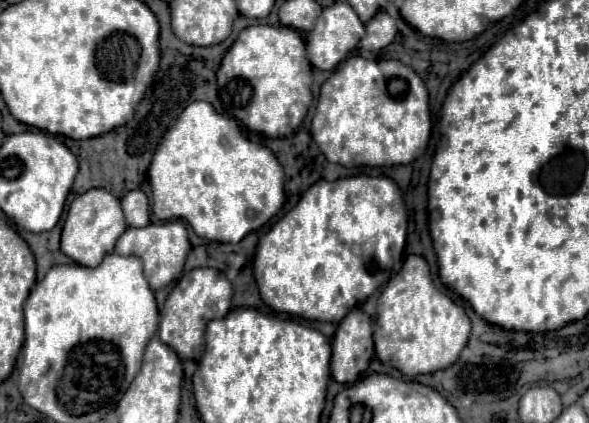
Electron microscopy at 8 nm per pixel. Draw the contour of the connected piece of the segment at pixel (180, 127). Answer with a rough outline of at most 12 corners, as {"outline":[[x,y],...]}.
{"outline":[[190,103],[148,173],[158,219],[238,243],[284,203],[274,153]]}

